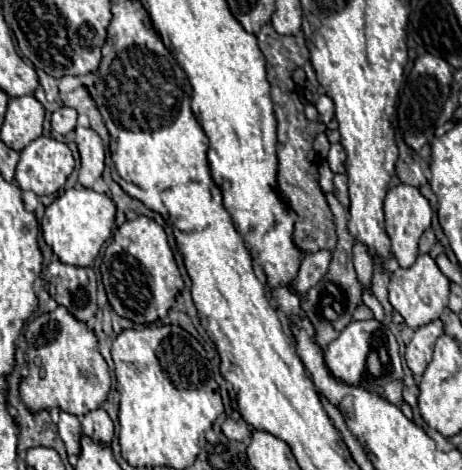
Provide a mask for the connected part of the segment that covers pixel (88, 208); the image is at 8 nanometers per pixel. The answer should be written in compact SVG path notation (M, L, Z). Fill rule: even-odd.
M74 186L64 190L48 208L42 220L44 240L52 246L54 254L64 264L74 266L92 266L102 244L110 238L116 218L116 204L106 194L100 194L92 188Z

